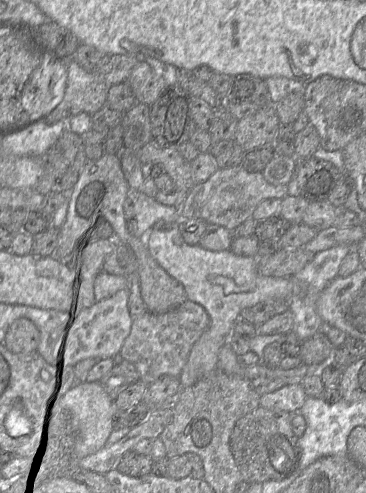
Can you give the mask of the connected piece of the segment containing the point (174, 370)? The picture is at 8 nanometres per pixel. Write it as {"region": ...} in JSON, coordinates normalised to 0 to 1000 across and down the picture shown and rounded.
{"region":[[[516,609],[492,625],[445,639],[399,635],[363,649],[358,675],[328,720],[309,728],[306,746],[331,732],[352,734],[377,751],[385,773],[402,781],[451,765],[489,765],[530,698],[571,657],[574,645],[560,627]]]}

